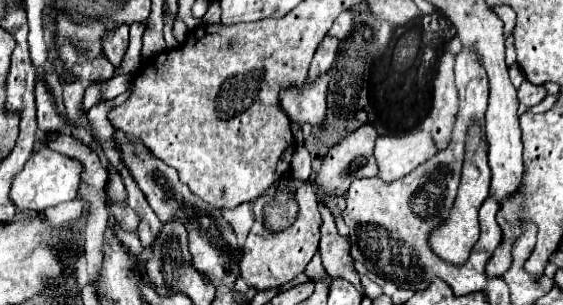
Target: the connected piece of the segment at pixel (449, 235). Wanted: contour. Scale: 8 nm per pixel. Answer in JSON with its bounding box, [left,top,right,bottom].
[429,126,491,264]

